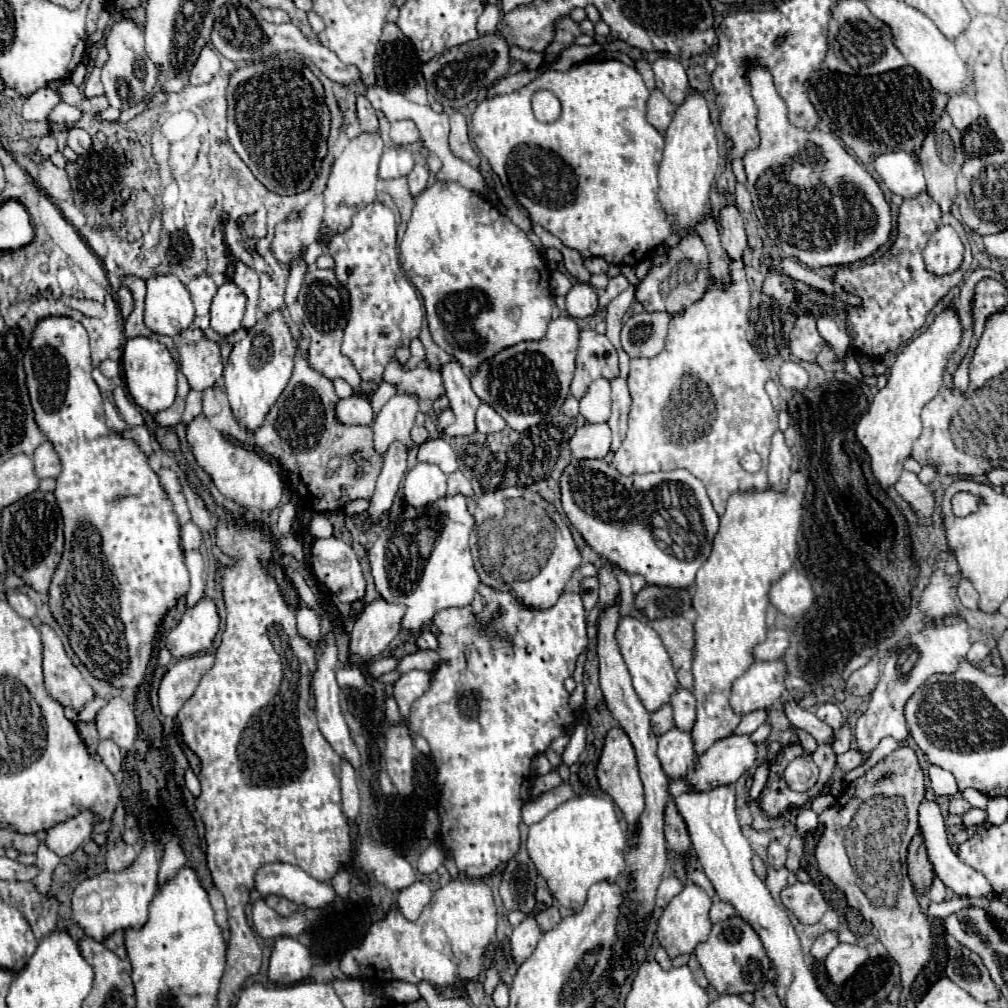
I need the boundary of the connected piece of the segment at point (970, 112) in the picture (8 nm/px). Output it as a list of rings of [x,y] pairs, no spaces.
[[[960,94],[960,96],[952,96],[952,98],[948,100],[946,112],[950,114],[954,126],[956,126],[960,132],[964,132],[964,130],[978,118],[978,104],[976,104],[976,100],[966,98],[964,94]]]

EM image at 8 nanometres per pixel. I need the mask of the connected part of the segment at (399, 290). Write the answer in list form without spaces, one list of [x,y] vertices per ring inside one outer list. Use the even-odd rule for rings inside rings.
[[[376,200],[352,216],[348,230],[330,234],[326,248],[334,260],[336,280],[350,294],[350,318],[344,330],[342,354],[350,358],[362,380],[382,384],[386,366],[396,360],[396,350],[410,346],[420,336],[424,322],[424,306],[398,262],[396,216]]]

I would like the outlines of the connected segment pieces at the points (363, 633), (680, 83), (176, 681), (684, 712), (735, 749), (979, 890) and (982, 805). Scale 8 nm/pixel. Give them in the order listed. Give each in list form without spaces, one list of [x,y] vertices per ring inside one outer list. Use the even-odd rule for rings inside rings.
[[[376,598],[366,604],[350,634],[350,662],[362,664],[368,658],[378,656],[402,632],[404,614],[404,604],[392,604],[384,598]]]
[[[660,56],[652,64],[656,76],[656,88],[664,92],[664,96],[674,104],[680,106],[688,94],[688,78],[678,60],[670,60],[670,56]]]
[[[206,652],[192,658],[182,658],[168,668],[158,690],[160,712],[166,718],[176,718],[182,704],[198,688],[202,676],[214,666],[214,660],[216,660],[216,654]]]
[[[680,686],[670,696],[670,704],[674,708],[674,722],[676,722],[676,726],[684,728],[686,732],[690,732],[690,728],[694,724],[694,718],[696,718],[696,700],[694,700],[692,692]]]
[[[732,734],[718,740],[704,756],[696,758],[696,768],[686,774],[686,780],[696,790],[708,790],[736,782],[746,770],[758,762],[758,744],[746,734]]]
[[[924,800],[924,804],[920,806],[920,830],[924,834],[924,842],[926,842],[926,848],[928,848],[928,858],[934,866],[934,872],[936,876],[952,890],[956,892],[958,896],[966,896],[966,898],[986,898],[986,900],[992,900],[996,894],[994,894],[994,888],[992,884],[988,882],[988,878],[966,866],[958,856],[956,852],[952,850],[950,842],[948,842],[948,836],[946,836],[946,826],[944,826],[944,816],[940,814],[940,806],[930,802],[930,800]]]
[[[973,788],[966,789],[962,793],[964,798],[972,805],[972,807],[983,810],[987,808],[988,797],[986,795]]]

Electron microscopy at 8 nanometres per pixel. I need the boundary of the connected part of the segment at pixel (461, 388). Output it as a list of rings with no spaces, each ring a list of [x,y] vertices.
[[[458,362],[446,364],[442,370],[446,396],[450,400],[450,410],[456,414],[456,422],[444,430],[446,436],[472,436],[476,432],[476,410],[480,406],[480,398],[474,394],[470,386],[470,378],[462,372]]]

